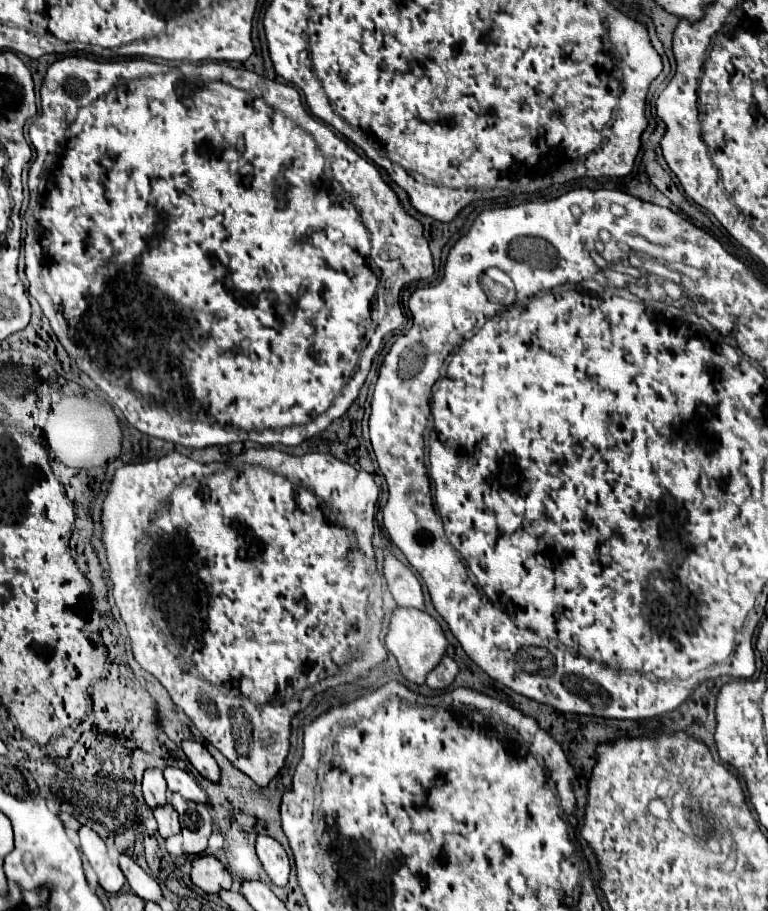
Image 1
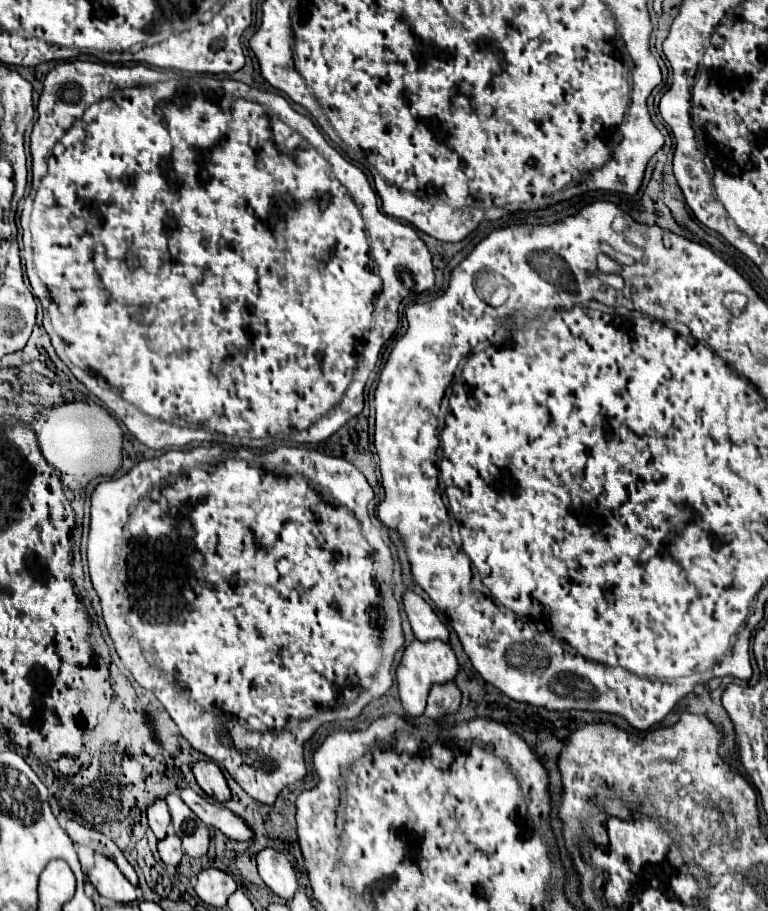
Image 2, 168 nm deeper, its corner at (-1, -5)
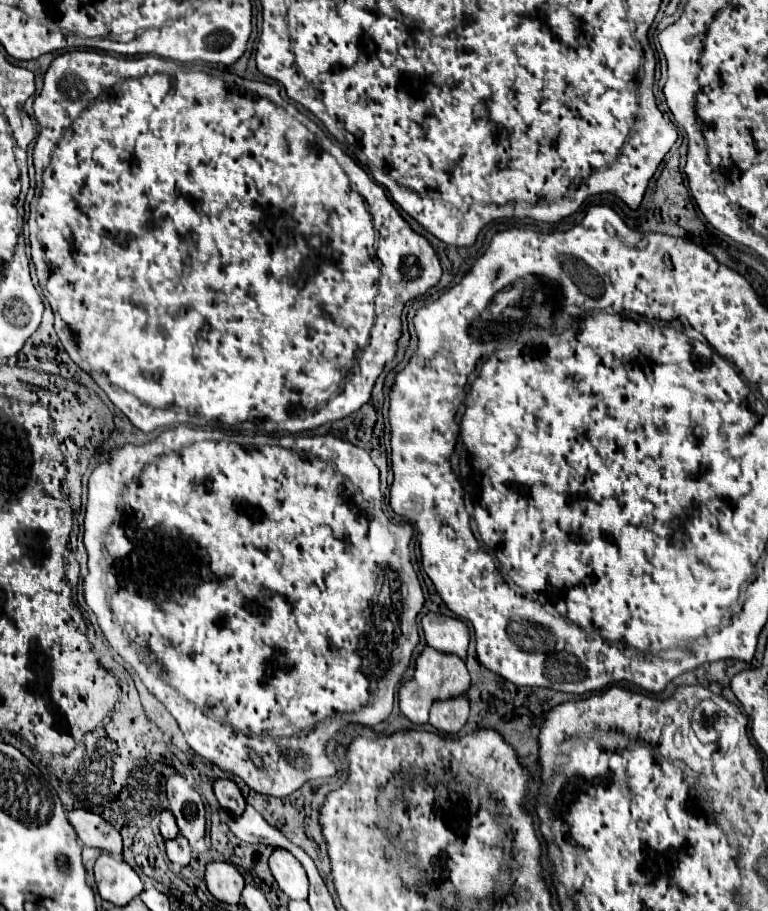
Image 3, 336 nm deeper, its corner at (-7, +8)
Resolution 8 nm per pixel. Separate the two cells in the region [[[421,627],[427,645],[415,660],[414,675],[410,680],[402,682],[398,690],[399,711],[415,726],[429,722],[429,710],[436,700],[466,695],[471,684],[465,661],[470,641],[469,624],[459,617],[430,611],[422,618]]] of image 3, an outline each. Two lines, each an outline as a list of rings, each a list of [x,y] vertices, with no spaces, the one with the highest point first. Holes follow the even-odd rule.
[[[439,611],[429,612],[422,618],[421,627],[427,645],[440,652],[467,658],[470,641],[469,624],[459,617],[449,617]]]
[[[426,645],[421,653],[415,660],[414,675],[410,680],[402,682],[398,690],[399,711],[406,715],[415,726],[429,722],[429,710],[436,700],[466,695],[471,684],[465,659],[456,654],[440,652],[429,645]]]

